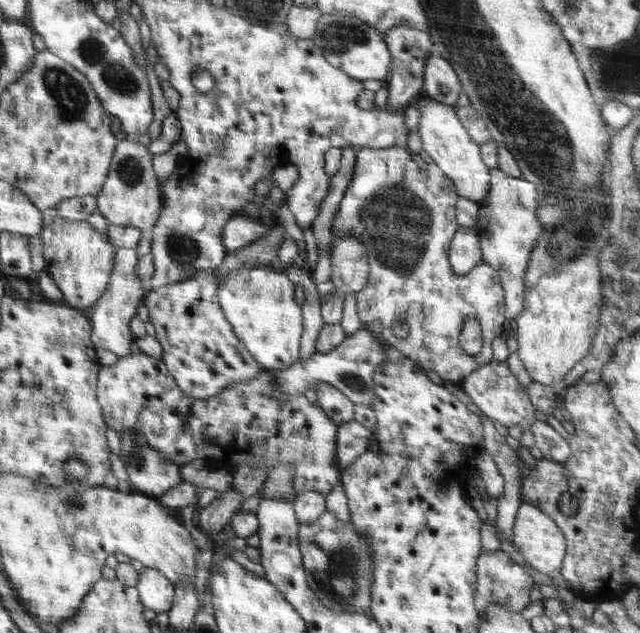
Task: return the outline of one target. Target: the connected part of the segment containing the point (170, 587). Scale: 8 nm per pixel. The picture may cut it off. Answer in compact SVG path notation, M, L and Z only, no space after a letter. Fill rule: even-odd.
M145 567L135 586L145 609L168 612L174 605L174 584L159 570Z

